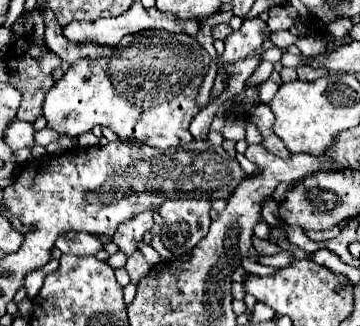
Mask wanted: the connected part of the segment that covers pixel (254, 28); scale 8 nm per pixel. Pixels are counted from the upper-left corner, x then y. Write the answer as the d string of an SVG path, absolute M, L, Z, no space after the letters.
M245 20L243 26L225 38L225 52L219 56L223 64L233 64L237 60L247 58L251 52L259 50L269 38L269 28L263 20Z

